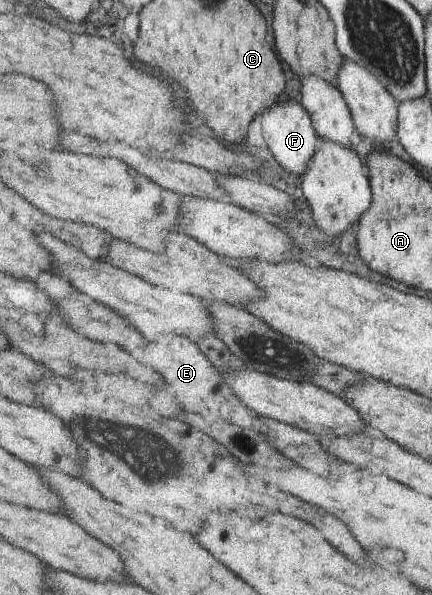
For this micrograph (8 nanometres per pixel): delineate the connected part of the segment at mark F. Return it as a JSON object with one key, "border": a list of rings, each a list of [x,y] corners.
{"border":[[[282,97],[262,113],[262,136],[266,146],[285,170],[304,175],[319,148],[319,135],[313,124],[312,115],[301,102]]]}

